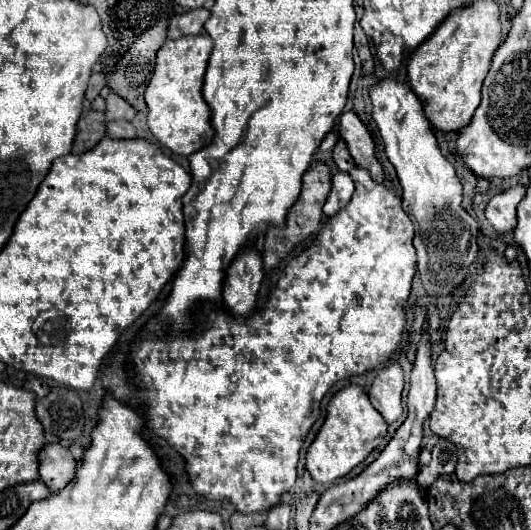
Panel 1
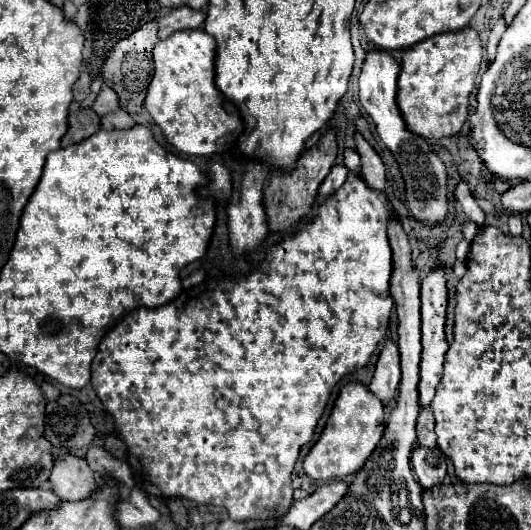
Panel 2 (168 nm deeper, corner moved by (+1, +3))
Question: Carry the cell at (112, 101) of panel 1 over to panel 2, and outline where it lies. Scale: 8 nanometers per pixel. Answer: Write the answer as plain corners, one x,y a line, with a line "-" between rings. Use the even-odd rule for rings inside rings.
104,85
102,91
98,93
98,99
94,101
92,109
94,109
100,117
102,117
102,115
108,115
108,113
112,113
112,111
116,111
116,109
120,109
118,95
116,95
108,85

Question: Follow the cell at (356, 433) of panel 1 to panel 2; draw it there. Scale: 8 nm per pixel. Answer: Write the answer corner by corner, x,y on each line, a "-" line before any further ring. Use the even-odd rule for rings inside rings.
348,383
340,389
340,395
332,407
328,423
314,443
310,453
304,459
304,471
308,477
316,481
328,479
344,479
350,473
358,471
368,455
380,443
380,435
384,431
384,405
378,397
370,393
370,389
362,383

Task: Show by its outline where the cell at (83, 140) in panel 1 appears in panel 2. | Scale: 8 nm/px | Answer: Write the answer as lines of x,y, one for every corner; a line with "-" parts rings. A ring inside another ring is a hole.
78,109
68,117
68,131
62,137
62,147
80,143
100,129
100,117
92,109

